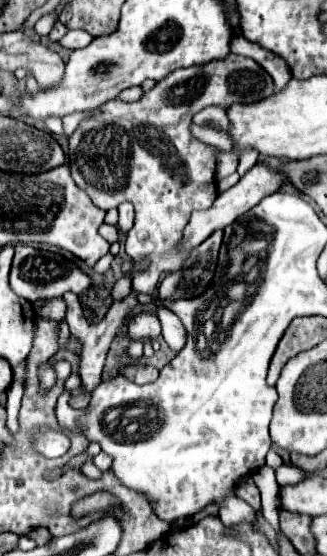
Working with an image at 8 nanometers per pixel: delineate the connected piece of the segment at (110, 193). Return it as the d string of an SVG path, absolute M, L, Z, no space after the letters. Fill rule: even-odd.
M233 55L215 59L205 65L177 69L147 91L141 101L123 103L119 99L101 105L99 113L91 121L83 121L81 127L69 137L69 167L75 183L89 193L93 203L103 211L117 207L123 201L135 205L135 225L126 234L125 251L135 263L147 259L145 267L133 273L133 289L137 293L153 295L161 273L173 273L183 269L189 259L189 251L181 247L183 229L189 223L189 215L197 209L209 209L217 197L215 169L217 159L211 145L201 143L191 135L191 119L197 111L209 105L231 107L233 103L257 103L273 95L273 79L267 71L249 57Z

